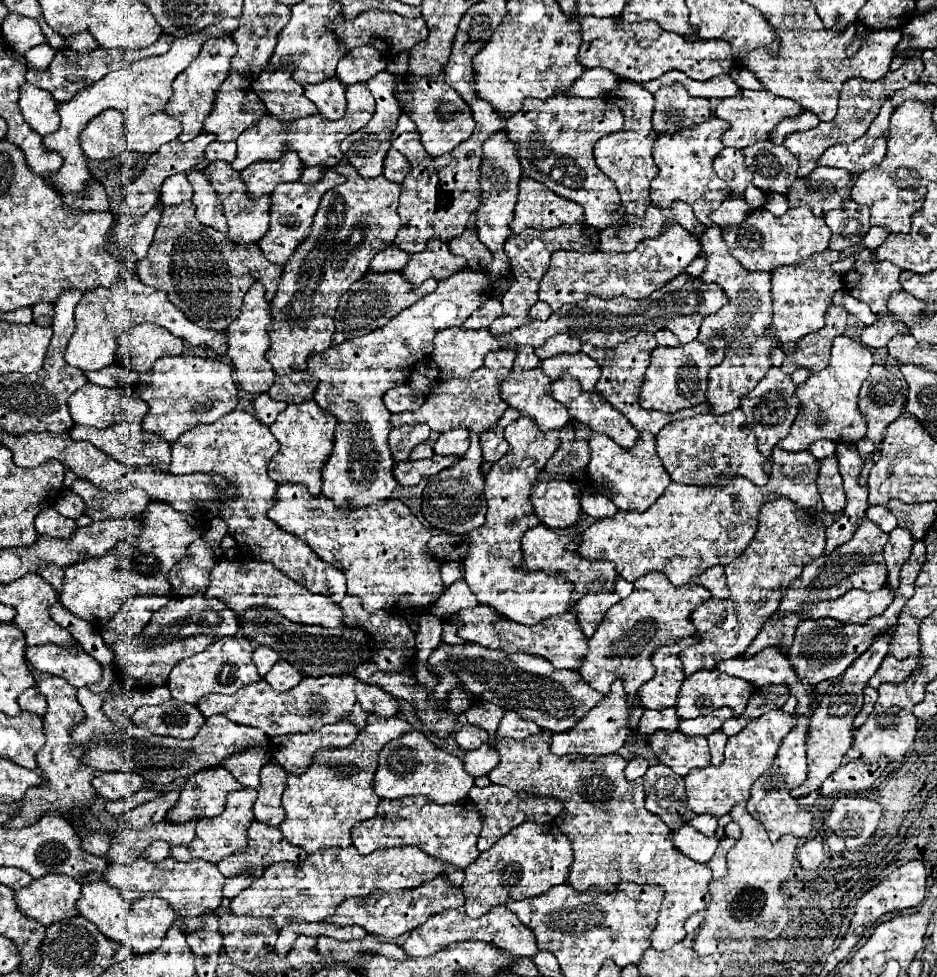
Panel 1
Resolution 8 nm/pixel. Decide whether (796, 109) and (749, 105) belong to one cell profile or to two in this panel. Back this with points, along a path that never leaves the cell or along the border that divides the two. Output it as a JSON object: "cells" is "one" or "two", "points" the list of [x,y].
{"cells":"one","points":[[772,106]]}

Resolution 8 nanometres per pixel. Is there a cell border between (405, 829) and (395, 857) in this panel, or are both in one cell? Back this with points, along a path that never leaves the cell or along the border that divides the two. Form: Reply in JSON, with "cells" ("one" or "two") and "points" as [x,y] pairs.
{"cells":"two","points":[[352,845],[363,855],[368,855],[378,850],[387,850],[388,848],[417,846],[426,854],[464,871]]}

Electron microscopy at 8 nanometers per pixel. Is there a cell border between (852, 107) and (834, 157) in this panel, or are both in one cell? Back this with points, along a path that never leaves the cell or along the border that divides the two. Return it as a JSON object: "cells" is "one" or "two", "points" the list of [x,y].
{"cells":"two","points":[[817,166],[820,156],[830,146],[855,142],[860,136],[863,136],[868,131],[874,118],[880,113],[882,104],[889,97],[892,97]]}

